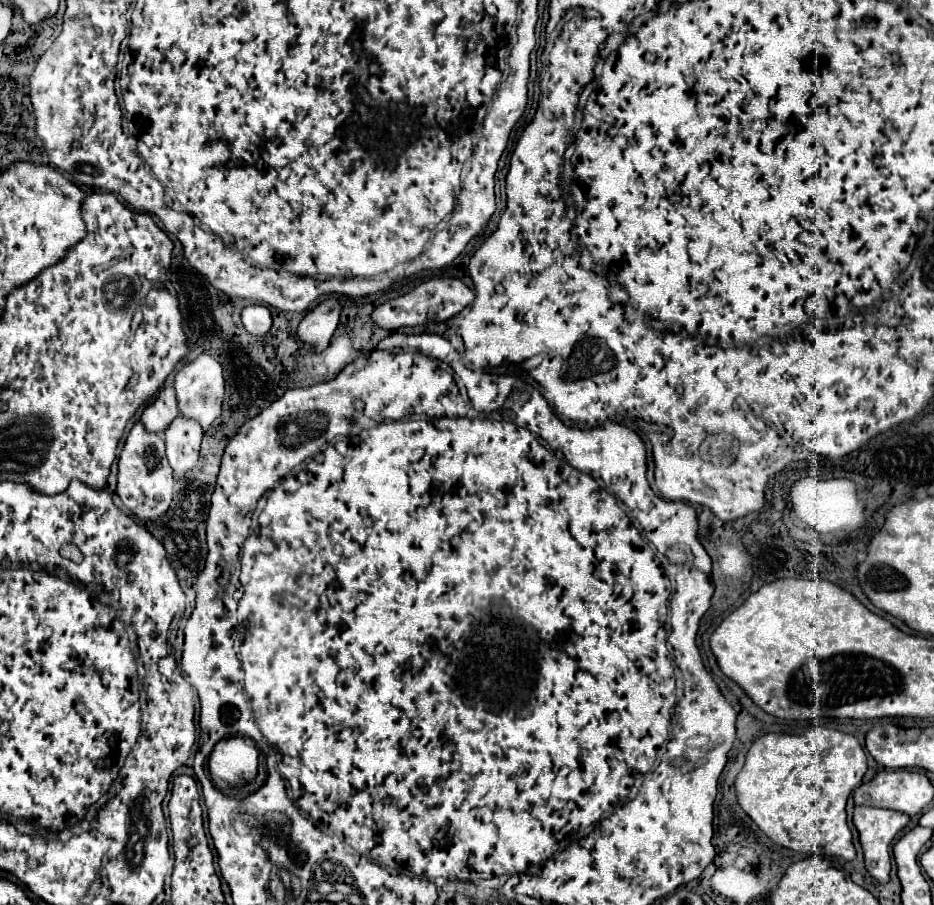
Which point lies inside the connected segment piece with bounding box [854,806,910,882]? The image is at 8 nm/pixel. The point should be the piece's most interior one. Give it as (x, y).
(877, 828)

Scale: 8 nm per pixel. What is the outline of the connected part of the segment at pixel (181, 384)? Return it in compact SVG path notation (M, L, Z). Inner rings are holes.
M200 354L196 360L188 362L182 366L176 374L176 396L178 396L178 408L180 414L200 422L202 430L206 432L212 422L222 414L222 400L224 400L224 376L222 376L222 366L208 354Z

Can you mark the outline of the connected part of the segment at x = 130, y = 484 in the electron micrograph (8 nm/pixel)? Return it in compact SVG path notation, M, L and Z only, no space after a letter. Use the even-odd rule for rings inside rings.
M136 422L126 438L126 444L120 452L118 460L118 488L116 494L120 496L122 504L142 522L158 520L172 502L172 490L174 490L174 478L172 468L166 460L164 452L164 440L158 434L148 434L140 422Z

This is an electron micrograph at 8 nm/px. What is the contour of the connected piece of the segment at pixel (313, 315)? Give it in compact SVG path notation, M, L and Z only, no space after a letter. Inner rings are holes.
M324 300L314 310L310 310L300 322L296 334L302 344L310 346L316 352L322 352L338 326L340 304L336 300Z

